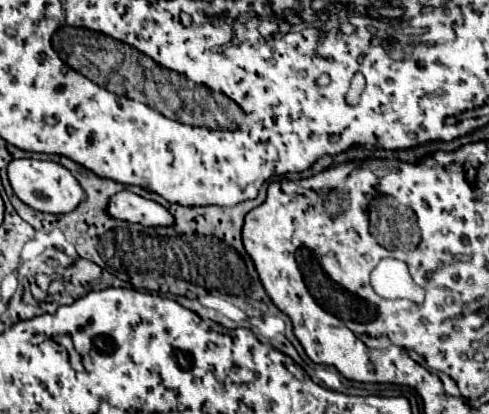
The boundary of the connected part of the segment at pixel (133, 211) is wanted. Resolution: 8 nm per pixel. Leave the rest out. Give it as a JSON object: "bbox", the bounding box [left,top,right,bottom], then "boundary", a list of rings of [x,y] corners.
{"bbox":[108,190,172,226],"boundary":[[[122,190],[112,196],[108,214],[112,214],[118,220],[138,222],[142,226],[170,226],[172,224],[172,216],[168,214],[164,206],[160,206],[158,202],[146,200],[138,194],[132,194],[128,190]]]}

